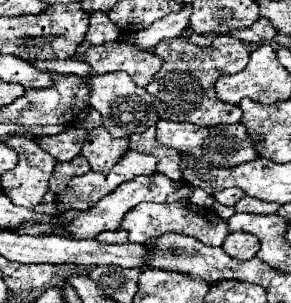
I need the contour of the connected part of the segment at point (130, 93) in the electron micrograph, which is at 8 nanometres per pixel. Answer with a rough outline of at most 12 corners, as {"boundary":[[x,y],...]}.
{"boundary":[[127,72],[91,76],[89,104],[115,138],[157,124]]}

